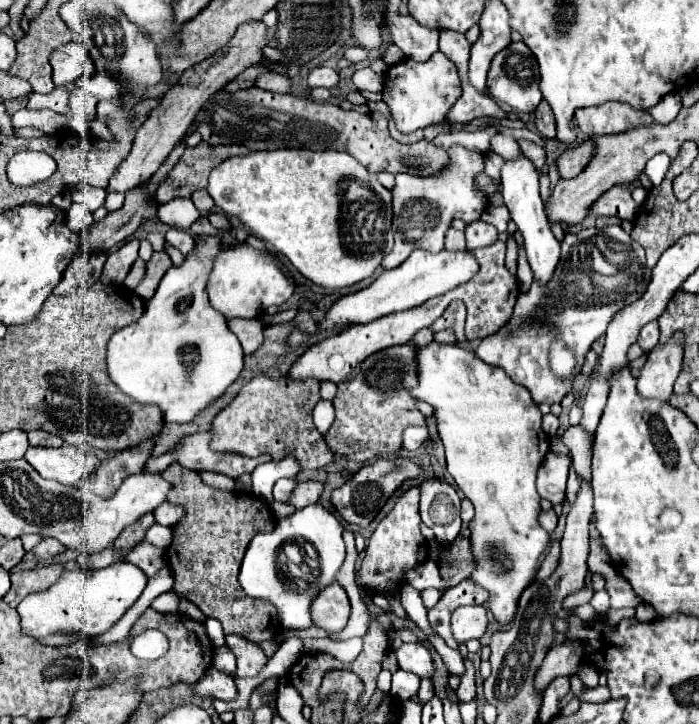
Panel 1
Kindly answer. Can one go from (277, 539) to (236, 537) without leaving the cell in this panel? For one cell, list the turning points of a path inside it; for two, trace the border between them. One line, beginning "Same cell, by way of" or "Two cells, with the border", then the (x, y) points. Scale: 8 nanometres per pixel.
Two cells, with the border (277, 521), (276, 527), (271, 532), (256, 534), (248, 544), (238, 576), (240, 586), (245, 592)

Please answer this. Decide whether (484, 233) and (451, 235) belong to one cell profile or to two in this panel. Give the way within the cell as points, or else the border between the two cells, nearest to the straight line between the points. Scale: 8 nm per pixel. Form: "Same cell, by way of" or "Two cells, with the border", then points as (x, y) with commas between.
Two cells, with the border (464, 231), (465, 239), (467, 242), (467, 249)

